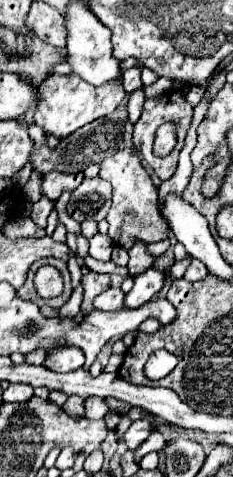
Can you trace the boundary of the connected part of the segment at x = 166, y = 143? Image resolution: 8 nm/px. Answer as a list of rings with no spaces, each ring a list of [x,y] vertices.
[[[164,124],[156,132],[156,142],[154,142],[154,154],[156,156],[166,156],[176,144],[176,130],[174,124]]]

